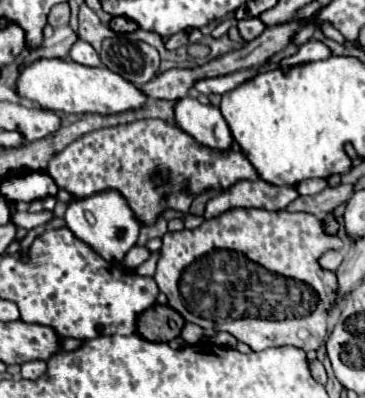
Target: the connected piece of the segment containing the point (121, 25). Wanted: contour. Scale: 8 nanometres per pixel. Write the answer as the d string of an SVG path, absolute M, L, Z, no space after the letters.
M112 17L110 29L116 33L132 33L138 29L138 25L134 21L128 21L126 17Z

